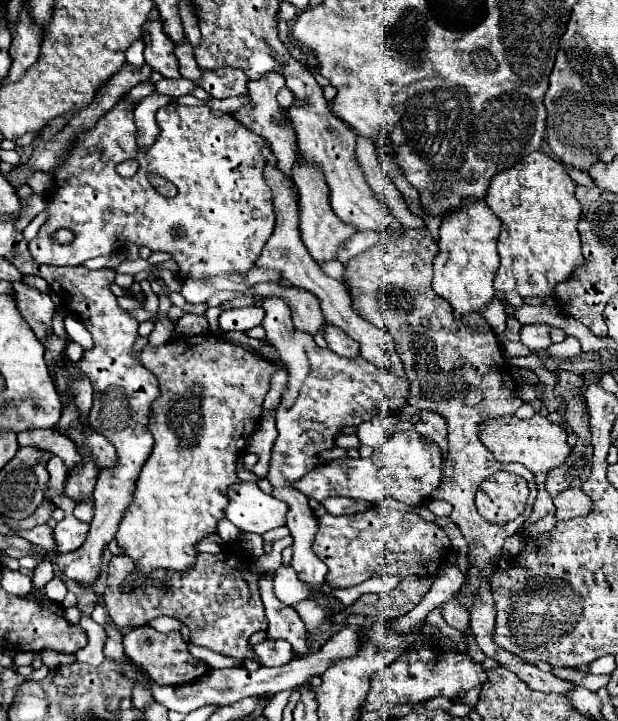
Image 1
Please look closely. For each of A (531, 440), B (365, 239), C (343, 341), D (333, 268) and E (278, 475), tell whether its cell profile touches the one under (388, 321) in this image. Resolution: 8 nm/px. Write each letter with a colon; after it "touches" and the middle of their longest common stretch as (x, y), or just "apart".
A: touches (490, 450)
B: touches (365, 250)
C: apart
D: touches (343, 272)
E: touches (408, 390)

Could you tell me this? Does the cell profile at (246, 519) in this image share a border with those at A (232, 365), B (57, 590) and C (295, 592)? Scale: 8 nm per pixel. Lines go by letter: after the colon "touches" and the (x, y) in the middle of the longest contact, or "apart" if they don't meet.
A: touches (227, 497)
B: apart
C: apart

